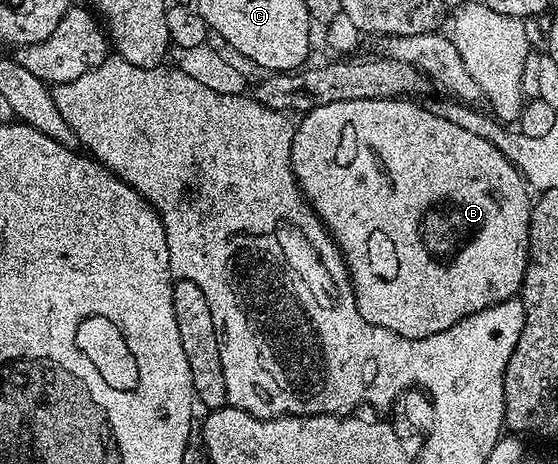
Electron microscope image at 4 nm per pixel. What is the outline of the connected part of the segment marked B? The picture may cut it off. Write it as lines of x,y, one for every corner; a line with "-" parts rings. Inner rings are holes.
412,99
335,101
314,107
303,114
299,121
292,134
292,170
304,197
319,217
320,224
344,256
348,278
352,280
352,290
356,296
356,306
366,323
386,327
386,331
394,331
406,339
426,339
430,335
438,335
438,331
454,327
454,323
486,307
509,301
519,294
528,266
528,236
533,202
530,197
528,201
530,189
523,174
493,143
478,138
473,132
447,119
432,115
424,109
423,104

